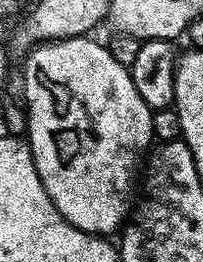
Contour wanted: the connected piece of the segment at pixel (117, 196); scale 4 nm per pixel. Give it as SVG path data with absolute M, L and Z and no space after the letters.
M74 36L73 38L69 38L68 40L52 40L50 42L37 44L34 48L30 49L30 51L26 53L27 61L25 61L23 64L23 96L25 99L27 99L27 104L25 103L25 111L27 113L27 131L25 133L25 139L27 143L31 145L31 153L33 154L33 158L35 159L35 169L37 170L37 174L41 178L41 182L45 186L45 190L49 194L49 198L53 202L53 206L57 206L57 210L60 212L60 214L62 214L73 226L77 226L77 230L88 232L89 234L93 234L94 236L107 238L112 235L110 232L116 231L115 233L118 233L120 229L124 227L125 221L128 219L129 208L127 212L127 195L129 195L131 192L131 183L133 183L135 180L135 171L137 171L138 168L140 171L141 161L144 159L145 153L148 151L148 149L152 147L153 144L153 137L151 134L151 114L153 110L141 98L141 94L137 94L137 86L133 86L133 78L131 77L130 71L121 67L117 62L117 58L113 58L110 47L108 47L106 43L98 44L97 41L91 39L95 38L88 38L87 36Z

